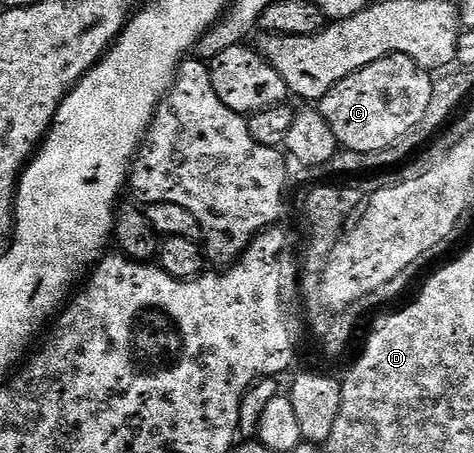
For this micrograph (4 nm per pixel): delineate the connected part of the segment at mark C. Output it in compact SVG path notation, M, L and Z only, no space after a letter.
M384 56L331 86L319 102L319 111L327 118L327 126L335 130L337 143L344 151L387 150L421 121L431 103L433 82L434 77L410 56Z

